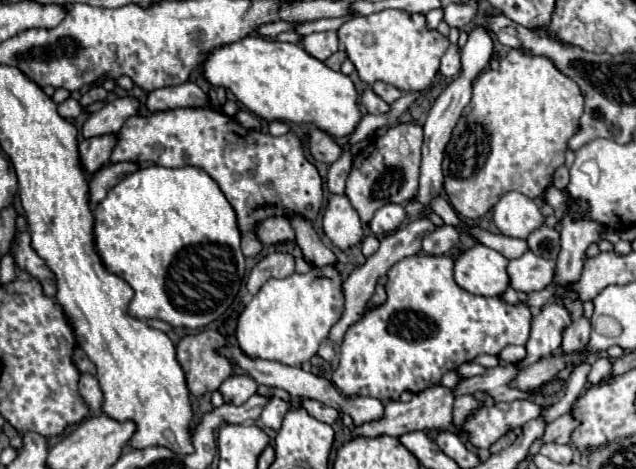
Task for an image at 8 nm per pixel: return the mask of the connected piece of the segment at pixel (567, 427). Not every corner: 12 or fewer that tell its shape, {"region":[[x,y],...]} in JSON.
{"region":[[574,413],[554,419],[544,441],[568,443],[578,427]]}

